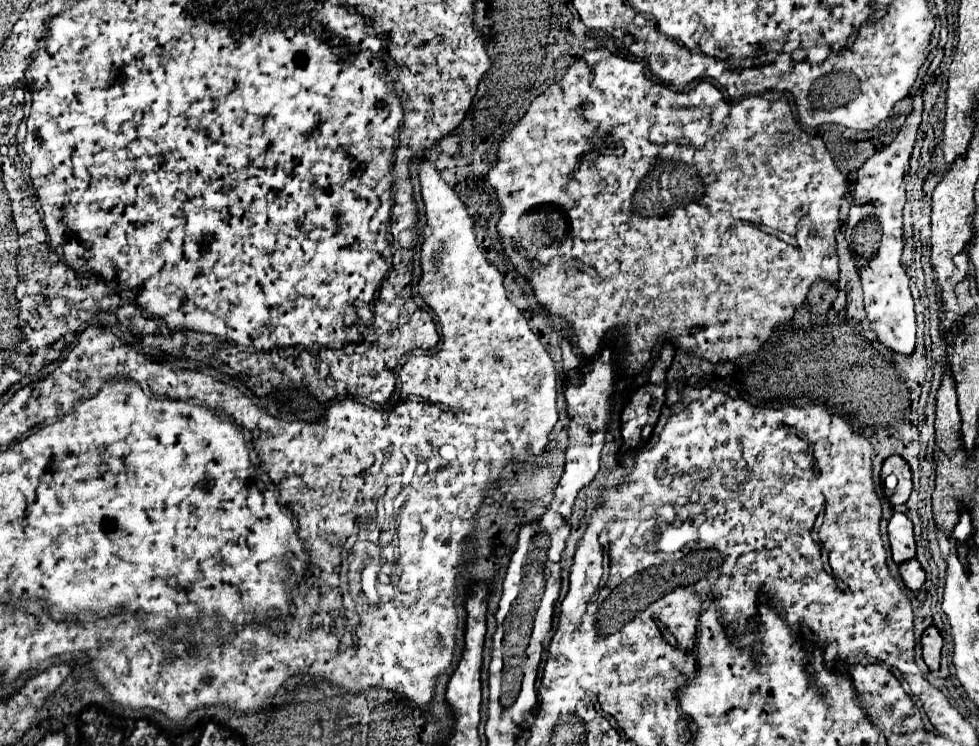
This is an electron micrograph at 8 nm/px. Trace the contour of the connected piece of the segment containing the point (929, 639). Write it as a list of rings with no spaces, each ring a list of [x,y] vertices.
[[[930,625],[924,633],[922,633],[922,653],[924,653],[924,661],[932,671],[940,669],[940,651],[942,651],[944,639],[940,635],[940,631]]]

